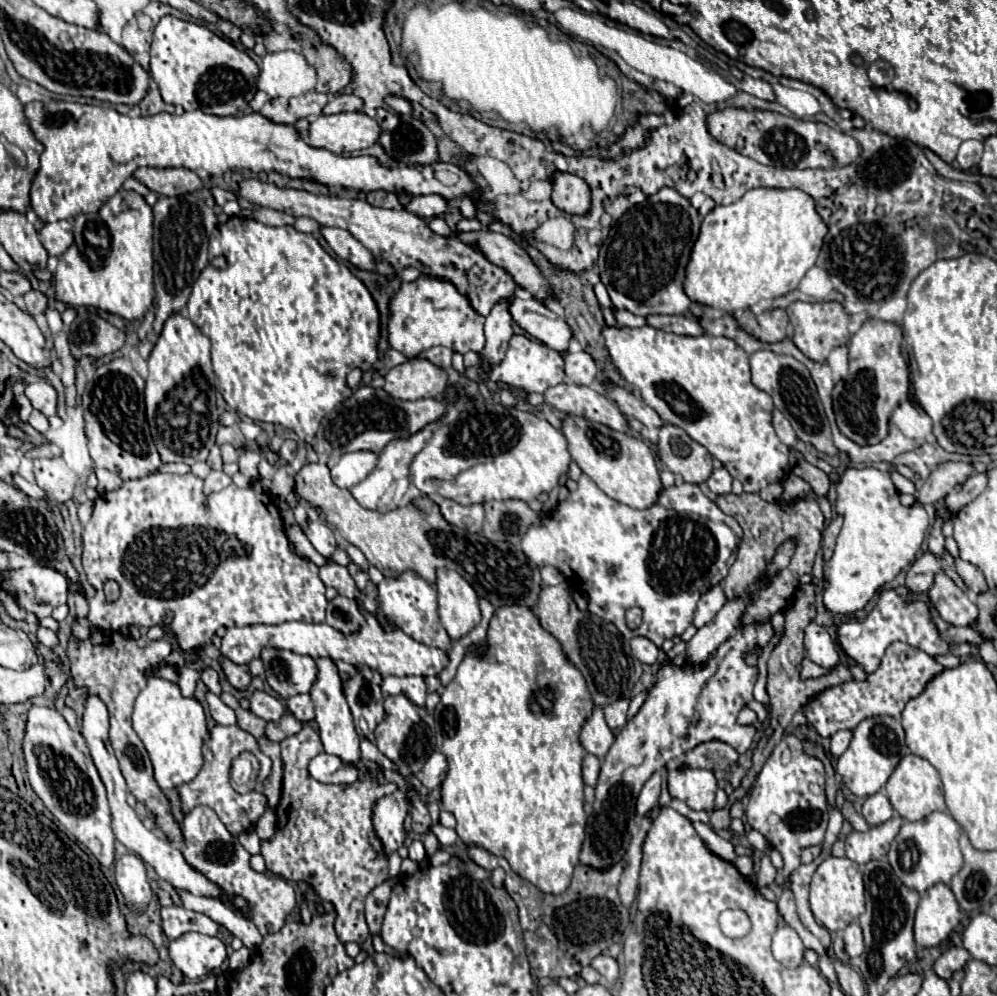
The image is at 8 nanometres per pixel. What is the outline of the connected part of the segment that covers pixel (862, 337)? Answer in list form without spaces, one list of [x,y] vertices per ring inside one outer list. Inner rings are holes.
[[[868,319],[850,339],[848,377],[834,387],[834,413],[838,429],[860,445],[880,443],[888,435],[888,419],[910,389],[908,365],[900,353],[902,327],[890,321]]]

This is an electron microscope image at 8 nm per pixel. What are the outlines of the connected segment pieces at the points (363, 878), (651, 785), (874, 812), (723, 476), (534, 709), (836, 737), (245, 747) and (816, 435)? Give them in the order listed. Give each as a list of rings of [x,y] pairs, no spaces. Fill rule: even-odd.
[[[304,725],[300,733],[284,739],[280,743],[282,763],[284,763],[284,781],[278,807],[276,807],[276,819],[278,827],[276,833],[262,841],[262,857],[266,859],[266,869],[274,875],[280,875],[284,879],[292,881],[306,881],[320,899],[330,901],[336,911],[336,933],[342,943],[354,941],[364,943],[370,937],[366,919],[364,919],[364,899],[366,895],[380,883],[388,879],[388,857],[384,853],[382,841],[376,837],[376,831],[372,827],[372,807],[378,801],[378,797],[388,793],[388,785],[378,783],[374,773],[366,767],[360,767],[358,781],[350,785],[324,785],[310,777],[308,773],[308,761],[316,757],[322,751],[320,735],[312,725]]]
[[[656,771],[656,773],[646,781],[646,785],[642,787],[642,791],[640,791],[640,795],[638,795],[638,803],[636,803],[636,811],[638,811],[640,817],[648,815],[648,811],[658,805],[660,783],[662,783],[662,777],[660,777],[660,771]]]
[[[878,791],[878,793],[870,795],[870,797],[864,801],[862,817],[874,827],[874,825],[880,825],[880,823],[892,819],[892,817],[894,817],[894,809],[892,809],[888,797],[886,797],[882,791]]]
[[[718,467],[718,469],[714,469],[712,475],[708,477],[706,485],[708,485],[708,489],[710,489],[712,493],[716,493],[716,495],[726,495],[726,493],[732,491],[732,477],[730,477],[730,473],[728,473],[724,467]]]
[[[502,605],[500,609],[496,609],[490,619],[488,631],[486,631],[486,645],[488,645],[488,649],[484,651],[484,655],[474,655],[474,653],[464,655],[462,663],[458,665],[456,677],[444,687],[444,691],[440,695],[440,703],[434,709],[434,721],[438,725],[438,739],[440,739],[438,745],[440,745],[440,751],[448,757],[448,775],[442,783],[442,807],[456,817],[456,821],[458,821],[456,833],[464,843],[474,843],[474,845],[480,845],[480,847],[496,853],[496,855],[506,857],[508,863],[512,865],[512,869],[520,877],[534,883],[542,893],[560,895],[568,889],[572,871],[580,863],[578,855],[580,855],[582,841],[584,841],[586,813],[584,813],[582,759],[584,759],[586,751],[580,743],[580,729],[582,729],[584,721],[592,715],[594,703],[592,703],[592,697],[588,693],[582,673],[568,661],[558,639],[554,635],[550,635],[540,625],[540,621],[532,609],[524,609],[524,605]]]
[[[838,731],[832,735],[832,741],[830,741],[830,751],[834,757],[840,757],[846,749],[848,749],[848,743],[850,743],[850,737],[852,737],[852,731]]]
[[[214,725],[214,727],[212,727],[210,739],[208,739],[208,741],[204,743],[204,747],[202,747],[204,765],[202,765],[200,773],[198,773],[192,781],[188,781],[188,783],[184,783],[184,785],[178,787],[184,813],[192,811],[196,805],[208,805],[208,807],[212,807],[212,809],[218,813],[220,821],[226,825],[226,829],[228,829],[232,835],[240,835],[242,831],[248,831],[248,829],[254,827],[254,823],[262,817],[262,813],[264,813],[264,809],[266,809],[266,797],[264,797],[262,793],[258,793],[258,791],[250,791],[250,793],[246,793],[246,795],[240,795],[240,793],[236,793],[236,791],[230,787],[230,765],[232,765],[232,761],[234,761],[242,751],[250,751],[250,753],[254,753],[254,755],[258,757],[258,761],[260,761],[258,781],[264,781],[264,779],[268,777],[268,773],[270,773],[272,761],[270,761],[270,757],[266,757],[266,755],[258,749],[256,739],[254,739],[248,731],[240,729],[238,725],[228,725],[228,727],[224,727],[224,725]]]
[[[758,351],[750,355],[750,373],[752,373],[752,383],[768,393],[774,401],[774,407],[784,413],[784,417],[790,421],[792,429],[796,431],[796,437],[804,443],[814,445],[818,451],[826,455],[838,455],[838,449],[832,443],[832,431],[830,423],[826,419],[824,407],[820,403],[820,397],[816,393],[816,385],[808,373],[808,369],[796,361],[794,357],[788,355],[776,355],[772,351]]]

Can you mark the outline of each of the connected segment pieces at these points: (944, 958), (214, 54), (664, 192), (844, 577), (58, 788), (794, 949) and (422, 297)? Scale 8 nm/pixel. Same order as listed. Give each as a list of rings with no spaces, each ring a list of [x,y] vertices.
[[[950,947],[934,961],[934,973],[942,979],[950,979],[954,971],[962,969],[970,959],[970,953],[964,947]]]
[[[162,17],[152,33],[150,73],[160,87],[162,99],[182,105],[186,111],[200,109],[210,115],[238,115],[256,93],[258,67],[232,43],[224,41],[204,25]]]
[[[664,187],[656,195],[648,197],[644,203],[632,207],[628,213],[624,213],[616,225],[610,229],[610,237],[600,249],[598,257],[598,269],[600,269],[600,279],[608,289],[608,295],[614,303],[616,309],[626,309],[634,315],[694,315],[694,317],[704,317],[706,309],[704,305],[688,299],[684,293],[684,277],[686,277],[686,265],[688,257],[692,251],[692,245],[696,243],[696,237],[700,233],[700,223],[702,217],[698,209],[690,205],[686,197],[682,197],[676,189]]]
[[[846,467],[846,471],[840,475],[836,491],[836,513],[844,517],[844,525],[836,539],[832,559],[824,563],[824,575],[828,577],[828,585],[824,591],[824,607],[832,613],[846,615],[864,609],[882,585],[890,583],[904,567],[914,563],[916,553],[920,551],[922,541],[926,537],[928,515],[920,507],[904,507],[890,475],[874,467]]]
[[[34,705],[28,711],[24,757],[32,789],[50,809],[56,823],[86,845],[100,865],[110,867],[114,863],[114,833],[110,827],[112,817],[104,783],[92,763],[82,733],[70,729],[66,719],[56,709]]]
[[[782,925],[776,929],[774,939],[772,939],[772,955],[776,957],[776,961],[780,961],[788,969],[804,961],[802,939],[798,937],[798,933],[792,927]]]
[[[422,275],[414,283],[402,285],[388,303],[390,317],[388,317],[388,343],[392,349],[404,353],[406,357],[416,357],[422,351],[444,345],[458,353],[480,353],[484,347],[484,317],[480,317],[472,307],[470,301],[458,293],[458,289],[442,279]]]

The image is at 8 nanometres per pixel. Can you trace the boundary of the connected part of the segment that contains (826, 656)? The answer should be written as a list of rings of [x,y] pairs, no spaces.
[[[812,621],[804,633],[806,633],[804,635],[806,655],[820,667],[826,667],[826,669],[836,667],[840,659],[838,659],[836,645],[834,645],[832,637],[828,635],[828,631]]]

